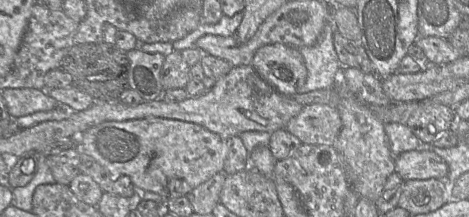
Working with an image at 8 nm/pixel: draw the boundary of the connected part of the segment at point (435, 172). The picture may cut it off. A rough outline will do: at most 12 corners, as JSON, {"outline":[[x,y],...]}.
{"outline":[[429,150],[395,157],[403,181],[445,179],[446,162]]}

